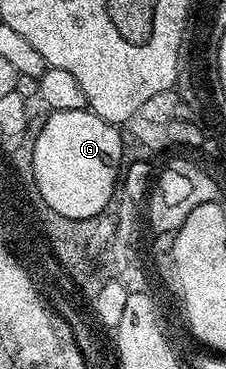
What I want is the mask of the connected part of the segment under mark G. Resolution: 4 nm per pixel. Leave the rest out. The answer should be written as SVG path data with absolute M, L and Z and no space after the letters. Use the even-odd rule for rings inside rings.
M86 108L75 112L52 111L45 119L43 130L37 135L34 154L34 182L42 200L50 206L58 219L96 218L114 201L119 183L117 169L121 166L120 129L113 125L107 130L107 124L103 124L103 119L92 110Z

